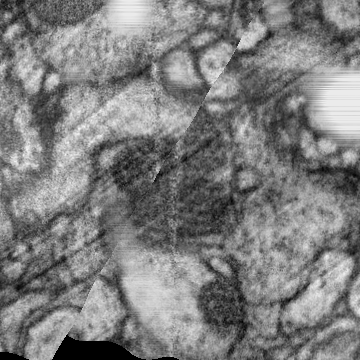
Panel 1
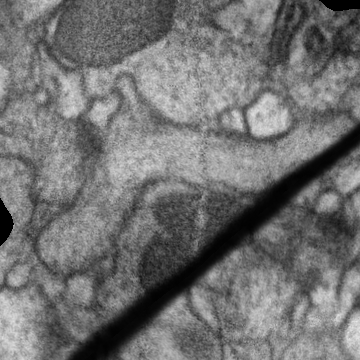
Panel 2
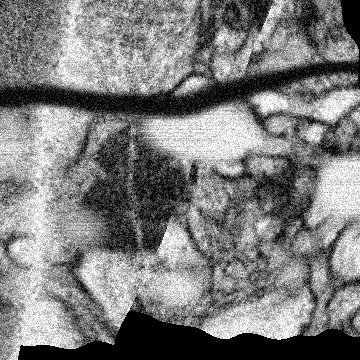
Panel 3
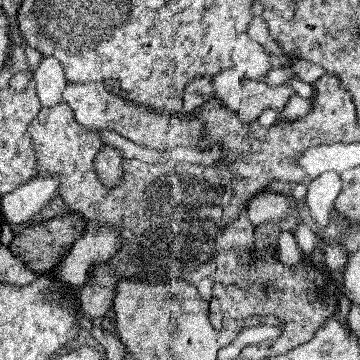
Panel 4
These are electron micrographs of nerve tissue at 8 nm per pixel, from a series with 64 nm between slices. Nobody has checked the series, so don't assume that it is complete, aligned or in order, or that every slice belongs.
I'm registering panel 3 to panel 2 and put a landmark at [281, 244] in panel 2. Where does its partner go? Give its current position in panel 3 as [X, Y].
[275, 173]

